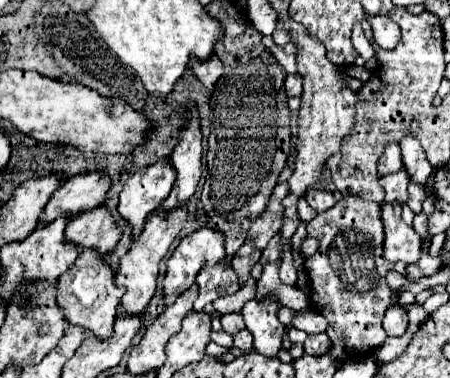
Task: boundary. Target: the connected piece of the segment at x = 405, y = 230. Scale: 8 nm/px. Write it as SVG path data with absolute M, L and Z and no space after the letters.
M384 202L380 206L380 220L384 224L384 256L390 262L402 260L412 264L422 254L422 240L416 230L402 220L400 202Z

